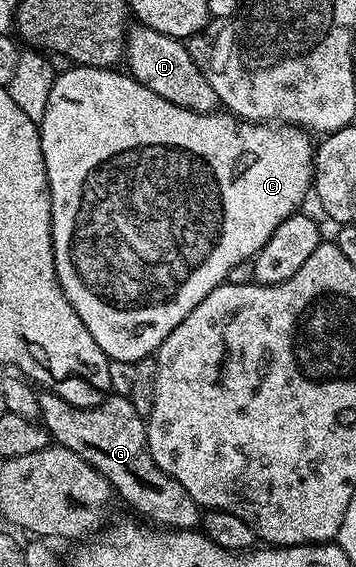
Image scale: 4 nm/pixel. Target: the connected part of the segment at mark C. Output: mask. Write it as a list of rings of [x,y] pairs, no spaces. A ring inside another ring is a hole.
[[[70,65],[68,70],[60,71],[54,77],[53,87],[51,88],[51,96],[47,96],[47,112],[43,112],[43,120],[39,124],[41,131],[41,147],[43,148],[43,160],[45,161],[45,171],[47,172],[47,180],[49,181],[49,199],[51,200],[51,216],[53,217],[53,255],[55,256],[55,272],[57,273],[57,283],[63,288],[63,292],[67,296],[67,300],[71,300],[71,308],[75,308],[75,312],[79,312],[79,320],[83,320],[83,324],[87,324],[87,332],[91,332],[91,336],[95,340],[95,344],[99,344],[101,351],[106,354],[114,363],[129,362],[128,364],[136,364],[140,358],[148,358],[163,344],[165,337],[187,317],[197,305],[202,302],[215,287],[222,285],[228,279],[231,268],[235,268],[235,264],[247,262],[256,258],[257,253],[261,251],[263,246],[267,244],[267,240],[271,240],[271,236],[277,228],[285,220],[293,214],[298,213],[301,201],[305,198],[305,193],[310,193],[311,187],[315,182],[315,142],[306,131],[300,126],[283,126],[280,124],[258,124],[256,122],[246,122],[238,120],[234,115],[228,112],[214,112],[211,114],[200,114],[194,110],[187,108],[179,108],[175,104],[171,104],[171,100],[163,100],[163,96],[159,96],[155,92],[151,92],[151,88],[147,88],[143,84],[139,84],[133,79],[132,74],[122,72],[117,68],[106,68],[104,66],[78,66]]]

